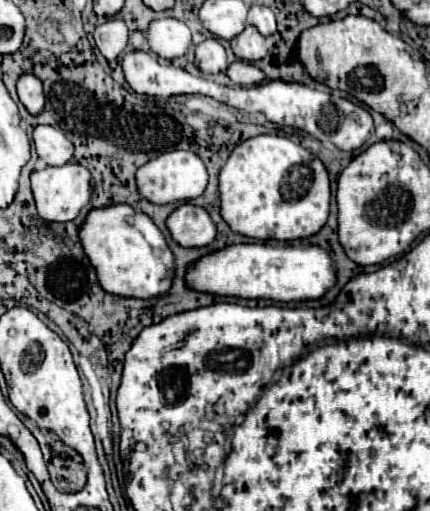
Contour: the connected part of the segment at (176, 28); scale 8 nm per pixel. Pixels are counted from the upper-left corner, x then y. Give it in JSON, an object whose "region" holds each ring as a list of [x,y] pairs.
{"region":[[[176,18],[152,20],[148,28],[148,44],[160,58],[180,58],[190,46],[190,28]]]}

